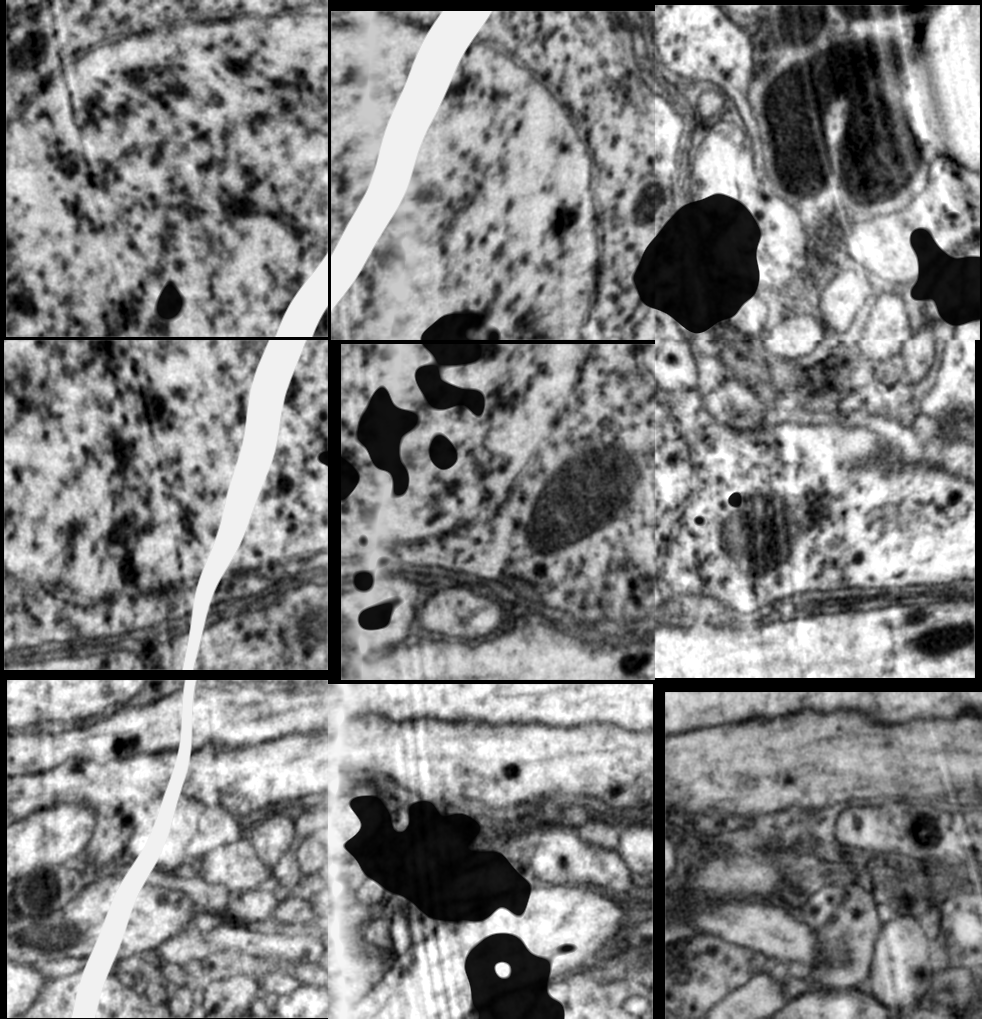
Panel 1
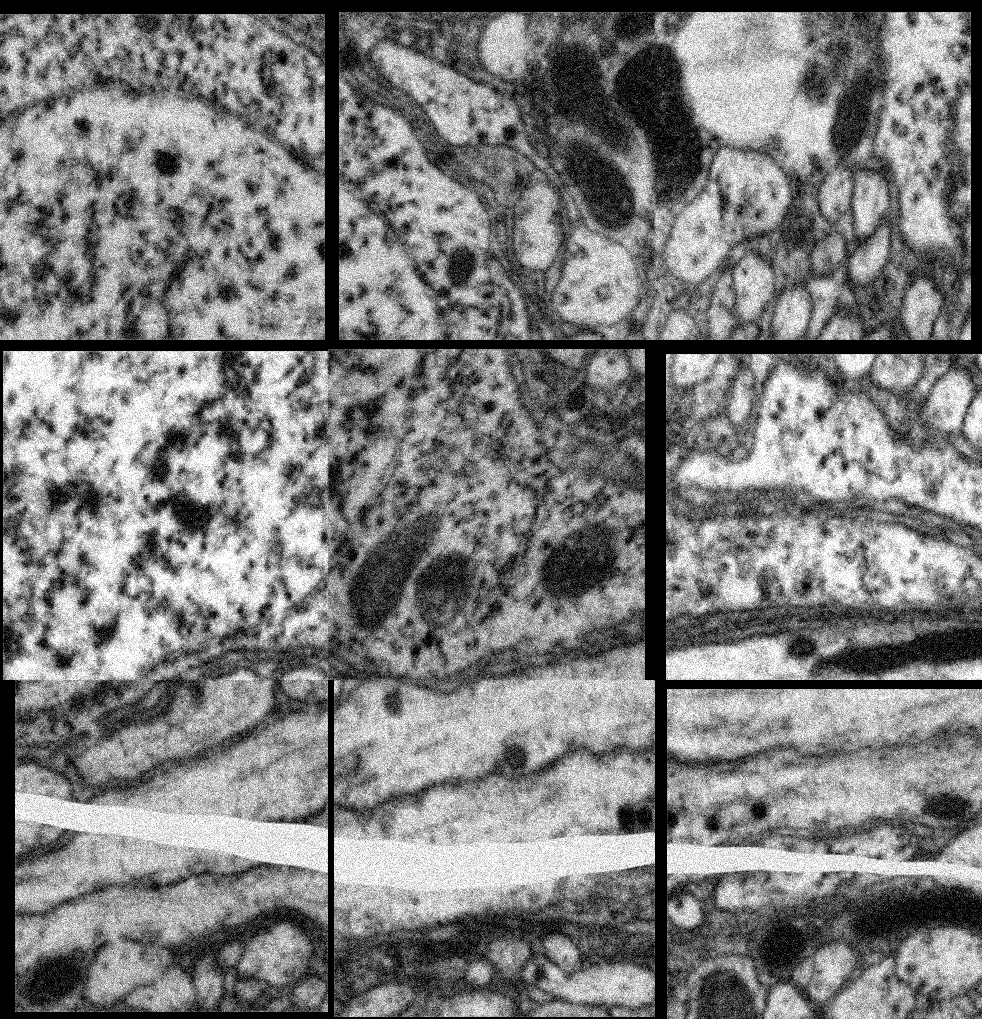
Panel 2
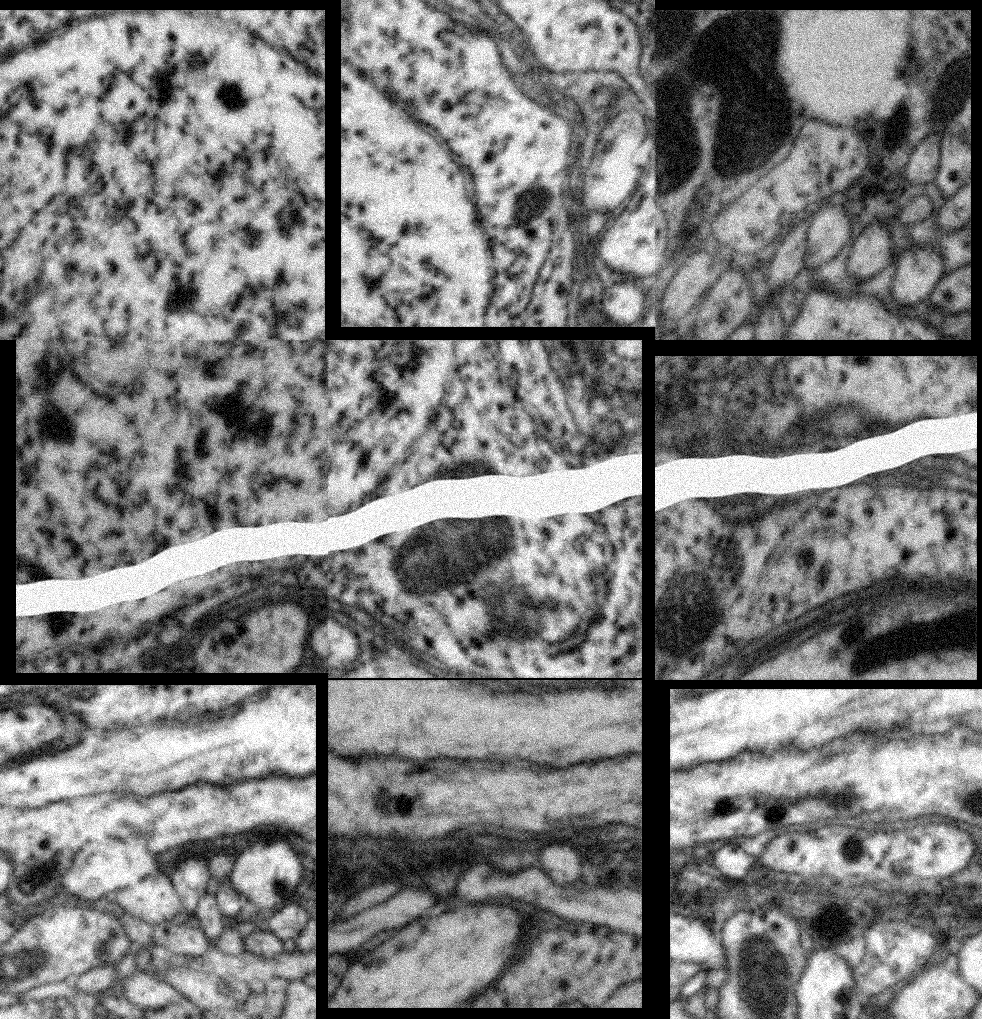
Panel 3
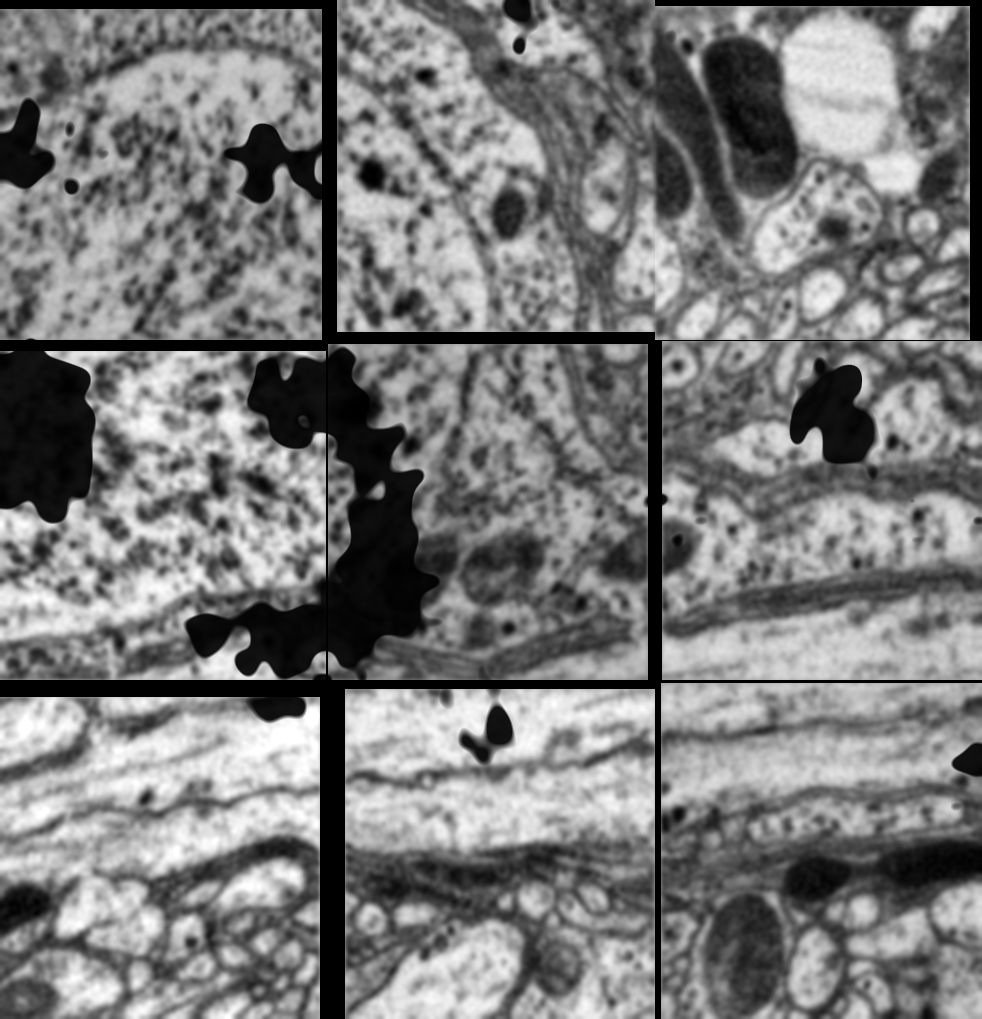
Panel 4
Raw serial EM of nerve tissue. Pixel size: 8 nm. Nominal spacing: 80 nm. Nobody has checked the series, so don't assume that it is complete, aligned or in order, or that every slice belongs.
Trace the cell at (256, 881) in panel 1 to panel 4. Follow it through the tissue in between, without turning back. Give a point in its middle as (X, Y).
(136, 939)

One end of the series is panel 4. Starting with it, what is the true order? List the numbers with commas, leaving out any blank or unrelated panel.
4, 2, 3, 1

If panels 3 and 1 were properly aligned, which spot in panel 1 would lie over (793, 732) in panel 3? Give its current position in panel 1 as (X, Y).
(853, 711)

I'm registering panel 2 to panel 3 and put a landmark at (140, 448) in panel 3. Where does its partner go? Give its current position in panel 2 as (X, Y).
(92, 548)

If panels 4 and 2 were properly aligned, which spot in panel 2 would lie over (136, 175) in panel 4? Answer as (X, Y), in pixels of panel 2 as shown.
(76, 213)

